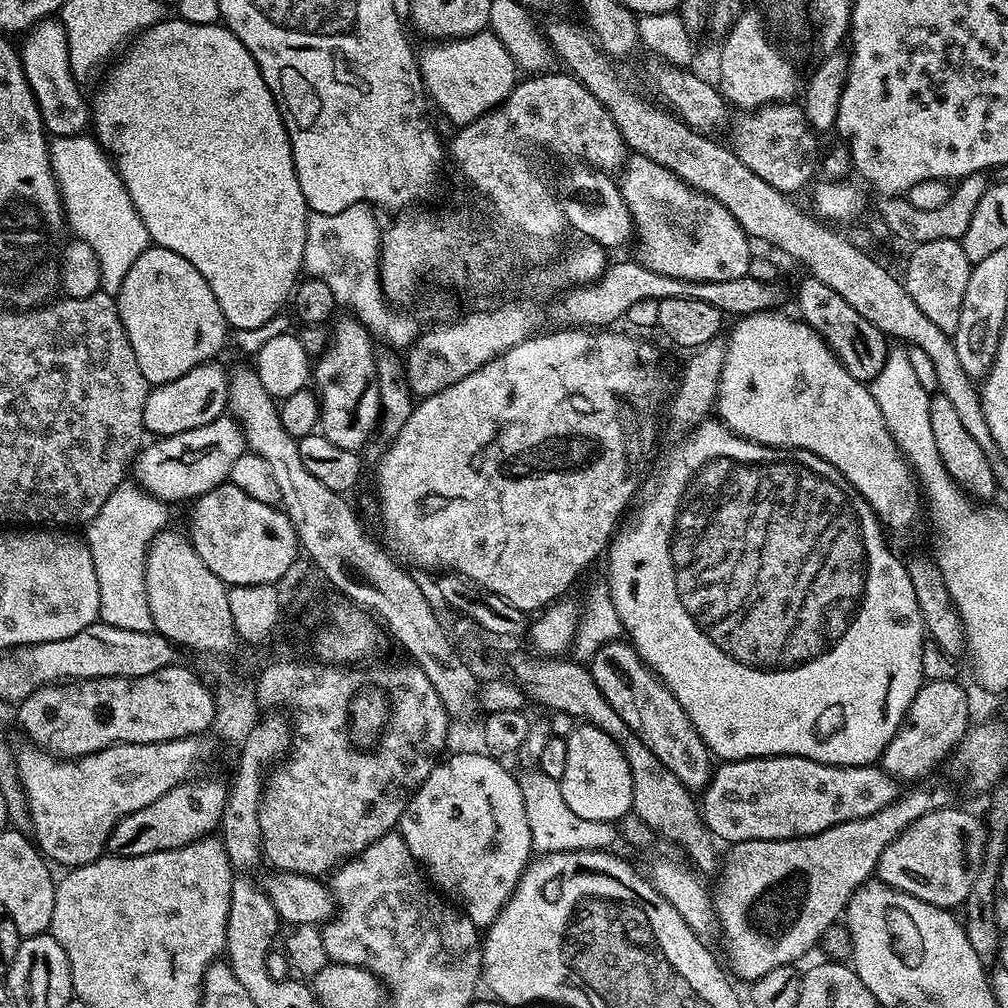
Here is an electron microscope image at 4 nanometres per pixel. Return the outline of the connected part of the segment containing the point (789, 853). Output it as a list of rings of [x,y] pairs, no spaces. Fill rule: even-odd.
[[[922,788],[897,797],[886,810],[870,818],[858,818],[854,822],[842,822],[830,830],[822,830],[813,836],[799,836],[793,840],[755,840],[731,845],[719,869],[720,881],[714,888],[714,903],[719,931],[724,931],[724,948],[732,968],[745,982],[762,978],[774,966],[796,964],[819,945],[823,932],[845,915],[848,903],[857,888],[869,883],[876,871],[876,863],[904,828],[918,818],[939,808],[949,807],[948,792],[944,788]]]

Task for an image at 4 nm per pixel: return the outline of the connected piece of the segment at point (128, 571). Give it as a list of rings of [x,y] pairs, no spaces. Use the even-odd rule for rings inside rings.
[[[125,482],[116,487],[114,494],[110,494],[106,502],[102,502],[102,510],[98,510],[91,524],[87,525],[86,543],[94,558],[94,574],[98,574],[100,620],[103,623],[118,626],[118,630],[153,631],[150,602],[146,594],[146,558],[154,537],[169,527],[168,512],[170,512],[169,505],[163,500],[154,498],[135,482]]]

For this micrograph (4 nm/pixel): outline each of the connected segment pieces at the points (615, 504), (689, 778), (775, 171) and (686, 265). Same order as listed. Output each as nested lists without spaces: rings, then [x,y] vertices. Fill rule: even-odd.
[[[564,326],[559,330],[561,332],[545,331],[531,336],[474,374],[468,374],[462,382],[446,386],[446,390],[433,396],[423,397],[413,407],[410,418],[406,418],[406,426],[402,426],[380,460],[380,520],[384,523],[387,547],[405,565],[444,568],[440,570],[463,577],[477,589],[497,595],[510,606],[518,606],[518,610],[526,614],[539,613],[561,599],[567,593],[564,591],[583,574],[584,568],[590,567],[599,556],[601,559],[605,555],[621,523],[620,515],[627,510],[636,492],[636,463],[643,452],[652,448],[651,436],[656,432],[652,415],[659,410],[660,399],[664,396],[660,352],[650,341],[639,340],[636,337],[639,335],[627,331],[585,330],[580,326]],[[636,439],[640,439],[640,444],[632,441]]]
[[[619,638],[602,645],[590,659],[590,671],[594,682],[598,682],[598,690],[602,690],[602,698],[614,706],[622,722],[626,722],[626,726],[630,726],[630,730],[634,730],[634,734],[654,750],[655,756],[669,770],[674,770],[678,782],[690,790],[708,787],[714,771],[712,753],[690,722],[686,710],[678,706],[678,698],[674,698],[659,676],[644,663],[631,643]]]
[[[785,102],[783,104],[768,104],[764,108],[755,109],[751,114],[740,114],[736,121],[733,119],[731,121],[732,124],[732,140],[730,140],[731,147],[735,149],[738,158],[742,160],[752,170],[756,176],[768,182],[770,186],[774,186],[774,188],[778,189],[778,191],[784,193],[787,196],[795,195],[794,192],[805,188],[811,183],[811,178],[814,170],[816,172],[816,167],[818,164],[818,158],[816,162],[816,140],[818,140],[817,133],[813,132],[812,128],[808,125],[808,119],[806,118],[806,114],[804,113],[803,107],[799,103],[796,102]]]
[[[637,154],[629,155],[619,173],[618,183],[632,215],[632,226],[638,240],[640,236],[640,249],[634,253],[637,264],[646,270],[654,270],[654,274],[667,274],[669,278],[682,278],[686,282],[730,282],[730,278],[747,275],[747,267],[754,257],[750,237],[730,214],[730,210],[714,197],[692,188],[678,174],[658,162]]]

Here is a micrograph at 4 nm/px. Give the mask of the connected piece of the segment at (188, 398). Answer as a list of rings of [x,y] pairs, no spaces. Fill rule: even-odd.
[[[209,362],[194,366],[194,370],[182,374],[182,378],[174,378],[174,382],[155,385],[149,391],[146,406],[142,410],[145,433],[156,438],[182,434],[186,430],[206,426],[206,422],[214,422],[214,418],[225,415],[229,375],[229,369],[224,369],[220,362]]]

